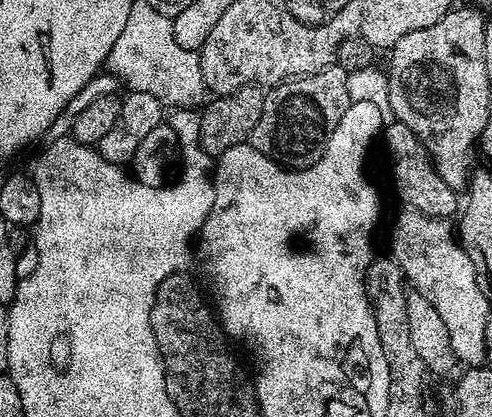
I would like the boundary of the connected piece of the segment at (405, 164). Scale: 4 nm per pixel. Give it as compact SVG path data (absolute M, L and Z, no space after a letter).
M391 120L384 125L381 131L381 146L387 149L387 162L391 165L391 178L395 181L395 190L399 193L399 198L403 201L404 207L419 210L431 218L450 219L460 209L460 195L437 172L437 168L431 162L431 157L427 155L427 149L423 147L423 142L409 128L409 124L398 120Z

